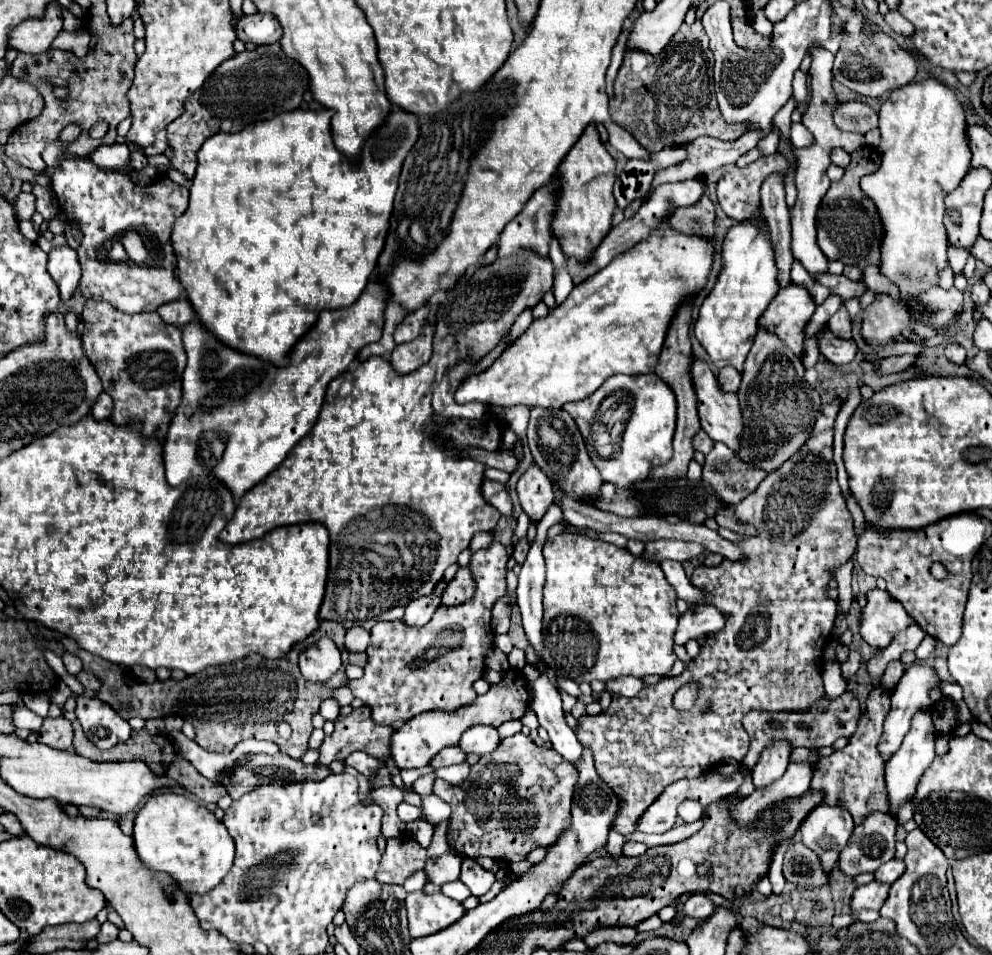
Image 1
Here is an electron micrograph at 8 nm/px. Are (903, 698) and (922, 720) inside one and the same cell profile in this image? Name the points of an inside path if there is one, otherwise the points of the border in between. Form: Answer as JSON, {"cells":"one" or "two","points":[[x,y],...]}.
{"cells":"two","points":[[885,763],[889,763],[891,757],[900,749],[906,734],[910,731],[911,717],[923,705],[930,705]]}

